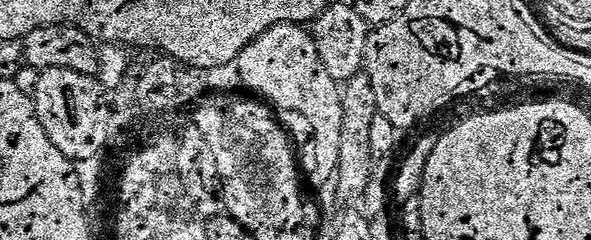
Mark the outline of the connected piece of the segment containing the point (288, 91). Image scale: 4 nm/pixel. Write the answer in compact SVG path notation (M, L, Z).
M280 22L258 36L236 57L234 70L240 73L245 91L259 96L273 107L281 106L297 114L294 142L301 160L301 171L308 177L320 177L323 170L332 179L337 173L338 148L342 136L342 90L326 72L318 56L311 33L303 25Z

